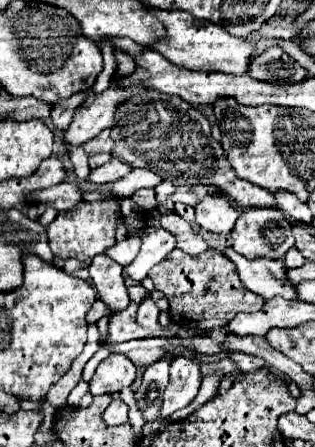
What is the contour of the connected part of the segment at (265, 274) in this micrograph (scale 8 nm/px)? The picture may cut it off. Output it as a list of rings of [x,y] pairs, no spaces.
[[[225,247],[221,253],[229,257],[249,291],[255,291],[263,299],[271,299],[275,295],[283,295],[285,299],[295,299],[295,287],[285,279],[285,267],[281,261],[249,261],[239,253],[233,253],[231,247]]]

